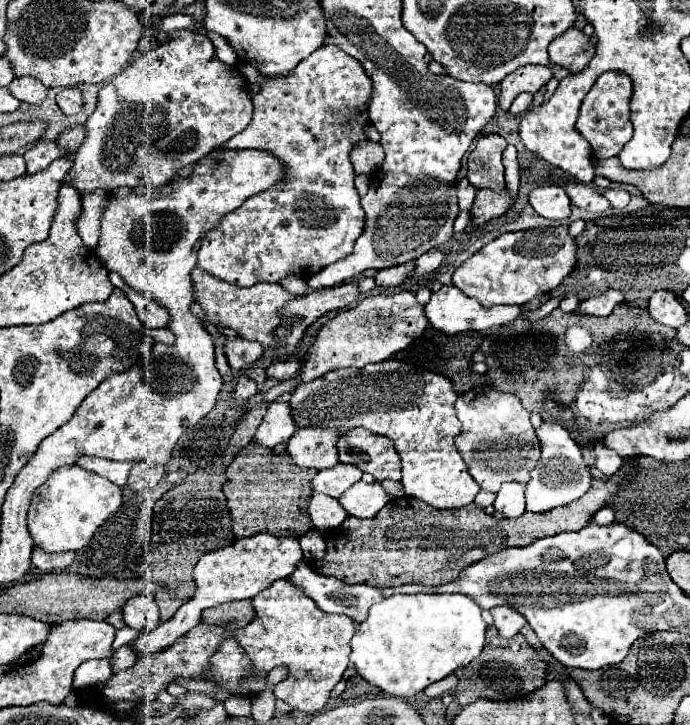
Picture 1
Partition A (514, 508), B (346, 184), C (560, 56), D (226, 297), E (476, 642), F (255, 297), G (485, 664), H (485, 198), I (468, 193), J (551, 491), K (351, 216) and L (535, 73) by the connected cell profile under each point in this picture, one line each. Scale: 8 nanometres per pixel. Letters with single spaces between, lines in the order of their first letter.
A
B K
C
D F
E
G
H
I
J
L

